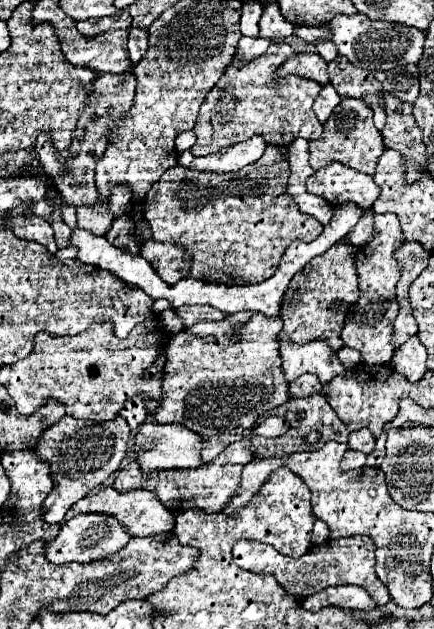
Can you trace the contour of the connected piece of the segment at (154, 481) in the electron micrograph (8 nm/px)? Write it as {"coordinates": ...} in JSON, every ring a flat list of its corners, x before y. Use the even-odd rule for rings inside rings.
{"coordinates":[[269,417,269,419,265,419,263,423,259,423,259,425,253,429,251,435,243,437,243,439,237,441,237,443,231,443,221,455,217,455,211,463,201,465,199,469,169,469,169,471,151,471,151,473,145,473,145,471,139,467,139,463,133,461,133,463,129,463,125,469,121,469,121,471,117,473,117,479,115,479,115,485,113,485,113,487,115,487,117,491,149,489,149,491,153,491,153,493,159,497,159,501,161,501,167,509,171,509,171,511,175,511,175,513,185,511,185,509,193,509,193,507,203,509,203,511,207,511,207,513,221,513,223,507,227,507,227,503,229,503,229,501,237,495,237,491,239,491,243,465,247,465,247,463,253,459,253,455,251,455,251,451,249,451,249,445,251,445,249,437,250,440,252,435,260,435,268,438,277,437,277,435,281,435,281,433,285,431,283,427,287,427,287,423,285,423,281,417]]}

